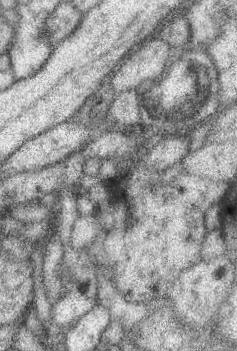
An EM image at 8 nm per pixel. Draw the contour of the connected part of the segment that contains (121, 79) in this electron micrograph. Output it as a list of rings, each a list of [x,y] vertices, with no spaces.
[[[154,36],[140,45],[110,75],[115,94],[137,89],[145,80],[157,82],[166,73],[164,66],[174,52],[169,44]]]

